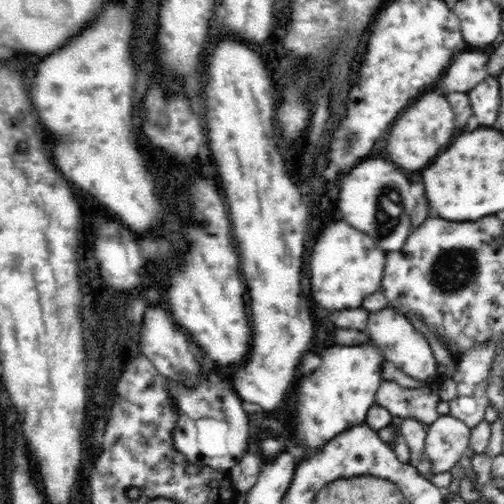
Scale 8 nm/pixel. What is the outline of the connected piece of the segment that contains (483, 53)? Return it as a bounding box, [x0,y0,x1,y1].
[440,49,489,95]

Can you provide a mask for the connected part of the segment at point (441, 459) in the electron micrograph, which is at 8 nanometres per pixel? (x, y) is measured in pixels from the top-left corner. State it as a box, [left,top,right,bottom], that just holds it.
[424,415,471,475]

